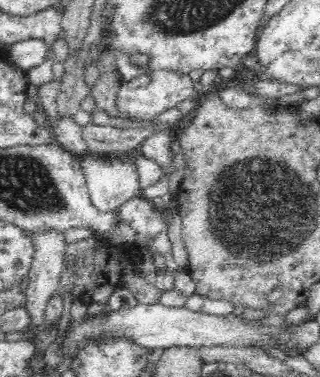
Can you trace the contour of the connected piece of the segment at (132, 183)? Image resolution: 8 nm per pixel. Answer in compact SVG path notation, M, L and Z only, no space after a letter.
M85 153L76 157L84 172L88 193L92 203L100 212L115 212L123 203L133 197L141 197L141 181L137 165L125 155Z

